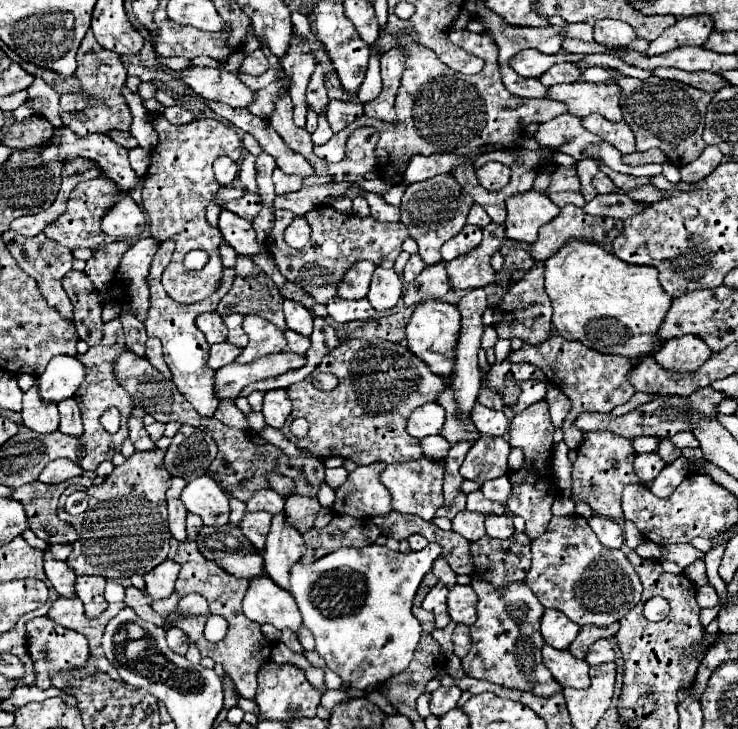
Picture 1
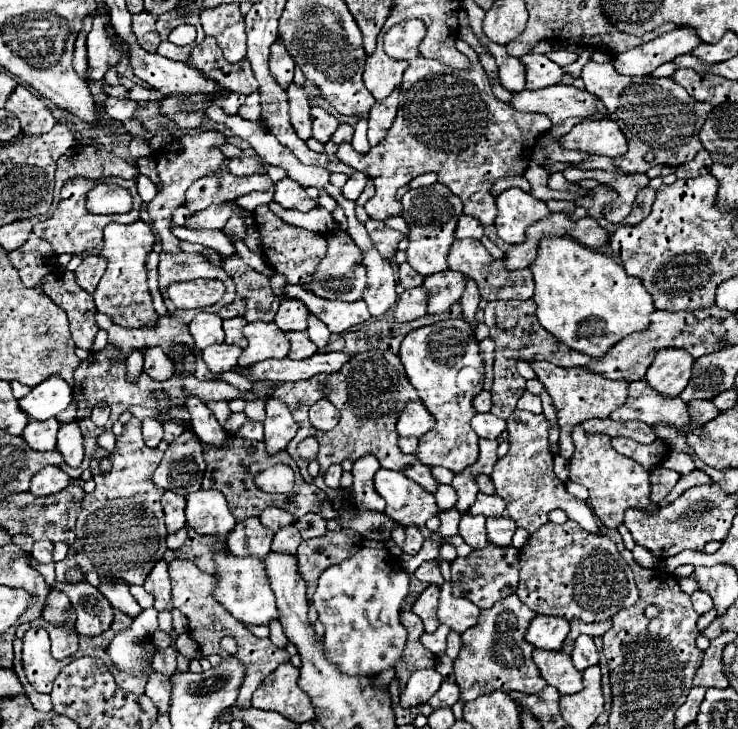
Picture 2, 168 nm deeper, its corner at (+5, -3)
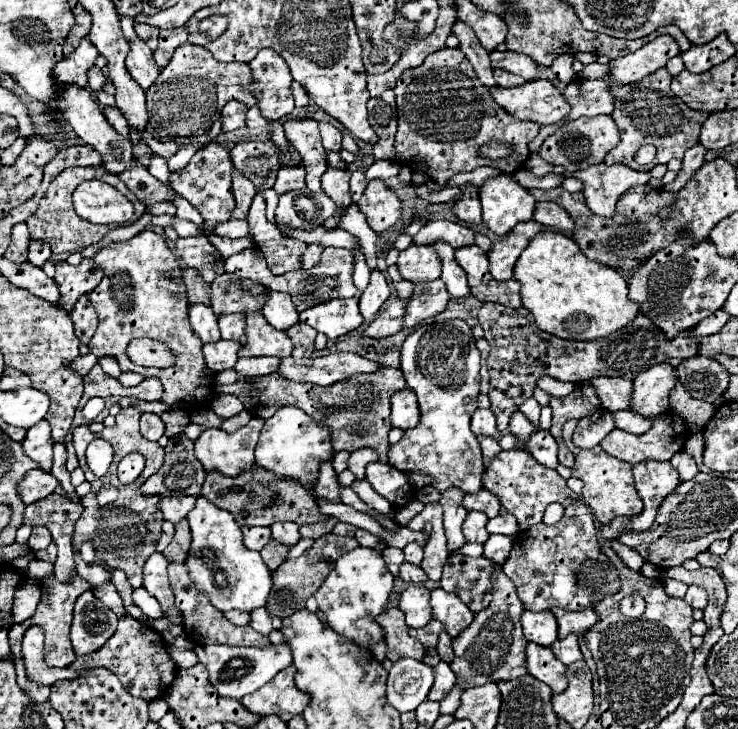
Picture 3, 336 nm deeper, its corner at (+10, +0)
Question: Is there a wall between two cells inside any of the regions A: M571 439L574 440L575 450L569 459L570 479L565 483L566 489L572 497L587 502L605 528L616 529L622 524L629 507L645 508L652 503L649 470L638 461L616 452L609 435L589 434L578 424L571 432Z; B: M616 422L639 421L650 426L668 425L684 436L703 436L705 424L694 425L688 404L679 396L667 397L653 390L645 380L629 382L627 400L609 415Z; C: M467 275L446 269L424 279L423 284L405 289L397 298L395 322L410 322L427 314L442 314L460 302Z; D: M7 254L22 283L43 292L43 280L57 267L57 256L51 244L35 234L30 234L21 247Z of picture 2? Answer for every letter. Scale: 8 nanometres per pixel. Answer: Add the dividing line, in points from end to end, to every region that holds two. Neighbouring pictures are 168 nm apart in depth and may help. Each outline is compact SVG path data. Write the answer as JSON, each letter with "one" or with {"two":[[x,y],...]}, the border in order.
{"A":{"two":[[569,481],[573,480],[585,488],[588,492],[587,501]]},"B":"one","C":{"two":[[423,284],[422,286],[426,290],[427,313]]},"D":"one"}

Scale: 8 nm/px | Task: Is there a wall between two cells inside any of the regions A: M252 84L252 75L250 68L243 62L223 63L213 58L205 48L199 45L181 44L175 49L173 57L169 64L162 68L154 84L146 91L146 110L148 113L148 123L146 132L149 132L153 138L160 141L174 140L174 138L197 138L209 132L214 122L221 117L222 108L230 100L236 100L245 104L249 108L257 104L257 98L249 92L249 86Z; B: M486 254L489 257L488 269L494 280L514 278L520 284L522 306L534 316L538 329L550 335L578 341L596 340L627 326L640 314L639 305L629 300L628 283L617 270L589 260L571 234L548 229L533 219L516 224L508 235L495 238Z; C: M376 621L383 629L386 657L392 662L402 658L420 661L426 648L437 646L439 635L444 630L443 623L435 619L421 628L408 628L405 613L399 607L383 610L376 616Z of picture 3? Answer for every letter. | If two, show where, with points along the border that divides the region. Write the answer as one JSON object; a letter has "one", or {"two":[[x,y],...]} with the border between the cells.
{"A":"one","B":{"two":[[547,228],[533,235],[528,240],[528,243],[514,263],[513,277]]},"C":{"two":[[408,628],[407,632],[425,648]]}}

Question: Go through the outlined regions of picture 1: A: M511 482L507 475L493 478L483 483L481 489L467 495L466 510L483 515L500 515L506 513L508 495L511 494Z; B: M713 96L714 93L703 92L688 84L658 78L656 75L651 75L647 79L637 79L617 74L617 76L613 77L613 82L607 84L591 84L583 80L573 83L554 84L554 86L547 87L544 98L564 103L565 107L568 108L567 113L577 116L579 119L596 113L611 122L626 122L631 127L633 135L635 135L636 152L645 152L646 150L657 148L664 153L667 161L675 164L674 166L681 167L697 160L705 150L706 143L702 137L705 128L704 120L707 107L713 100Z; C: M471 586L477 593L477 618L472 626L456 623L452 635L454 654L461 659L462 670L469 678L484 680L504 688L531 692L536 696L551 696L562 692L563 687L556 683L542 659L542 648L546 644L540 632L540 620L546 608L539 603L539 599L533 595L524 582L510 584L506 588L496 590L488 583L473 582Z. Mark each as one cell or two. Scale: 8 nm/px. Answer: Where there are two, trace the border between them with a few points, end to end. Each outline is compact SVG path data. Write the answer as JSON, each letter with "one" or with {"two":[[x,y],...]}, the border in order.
{"A":{"two":[[479,489],[489,499],[499,501],[503,505]]},"B":{"two":[[613,82],[619,88],[618,106],[623,120]]},"C":{"two":[[470,626],[470,646],[461,659]]}}

